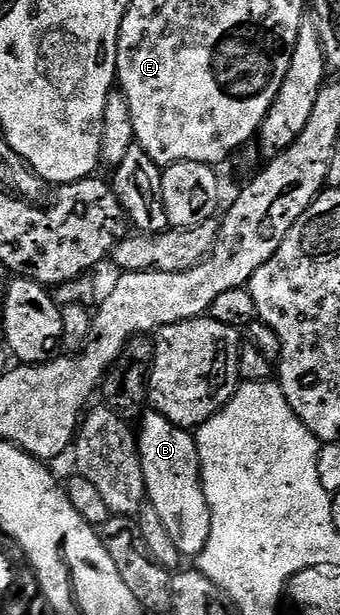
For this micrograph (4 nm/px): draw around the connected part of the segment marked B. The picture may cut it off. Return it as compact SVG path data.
M156 412L146 413L140 419L136 436L148 505L159 512L159 520L163 520L182 559L196 559L203 548L207 548L207 540L211 536L211 512L201 487L197 439L190 431L171 424L167 416Z

